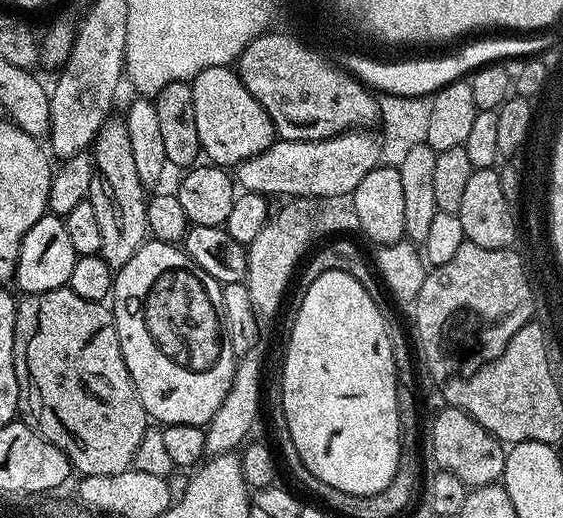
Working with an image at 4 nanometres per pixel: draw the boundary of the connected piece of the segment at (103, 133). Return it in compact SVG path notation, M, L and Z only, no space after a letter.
M106 119L98 130L91 145L94 177L89 187L88 200L95 206L95 215L99 222L99 231L103 246L99 255L114 270L122 268L147 240L147 214L145 202L147 192L135 170L131 140L124 123L120 119Z

